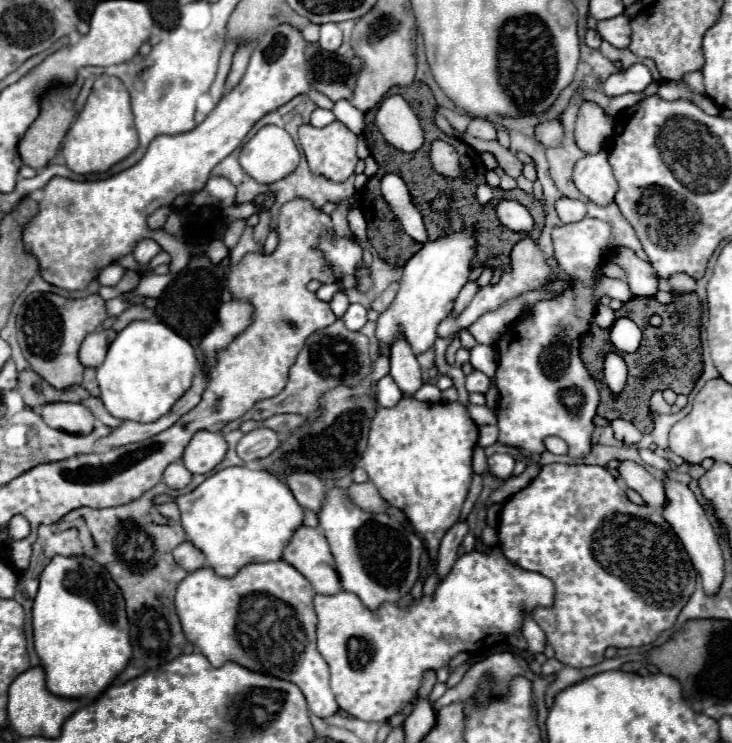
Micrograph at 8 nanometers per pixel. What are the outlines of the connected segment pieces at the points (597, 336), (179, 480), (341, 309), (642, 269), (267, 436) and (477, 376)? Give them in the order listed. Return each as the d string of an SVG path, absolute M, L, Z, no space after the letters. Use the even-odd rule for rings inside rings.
M592 326L590 332L586 336L582 336L582 346L580 346L580 356L584 366L588 368L590 376L596 380L596 384L600 384L600 390L604 388L602 384L602 362L604 362L604 354L614 352L616 348L610 342L610 332L602 330L598 326Z
M174 462L164 470L164 478L162 478L170 488L186 488L192 480L192 474L186 470L186 466L182 462Z
M336 292L334 298L332 298L332 302L330 302L330 308L332 308L332 312L336 314L336 318L342 318L344 312L348 310L348 306L350 306L348 296L346 296L344 292Z
M614 248L612 262L620 264L626 270L628 284L634 296L656 296L658 292L658 274L650 262L640 260L628 248Z
M258 428L252 430L248 434L244 434L244 438L238 444L238 456L244 462L254 462L260 458L266 458L268 454L272 454L272 450L276 450L276 446L280 446L278 434L266 428Z
M474 370L468 378L466 378L466 390L468 392L480 392L480 394L486 394L490 386L490 378L478 370Z

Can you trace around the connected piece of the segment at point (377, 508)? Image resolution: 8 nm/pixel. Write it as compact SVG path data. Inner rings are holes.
M372 482L352 484L348 488L348 496L352 498L354 504L358 504L366 512L386 512L388 510L388 504L378 494L378 490L376 490L376 486Z

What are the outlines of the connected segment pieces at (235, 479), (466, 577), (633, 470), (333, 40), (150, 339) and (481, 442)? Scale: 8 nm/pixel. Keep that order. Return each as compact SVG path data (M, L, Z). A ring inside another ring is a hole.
M248 466L224 468L208 476L196 490L178 496L176 504L182 514L182 526L186 530L186 538L206 554L208 566L218 576L224 578L234 576L242 566L250 562L280 560L284 546L288 546L292 534L304 522L304 508L296 502L290 488L274 474L268 474L268 470L252 470Z
M494 548L490 554L472 550L456 560L450 574L438 584L432 596L416 598L406 608L384 602L372 612L356 594L350 592L338 592L336 596L314 596L314 610L318 616L318 652L330 666L330 686L336 694L338 706L354 718L366 722L386 722L390 716L402 712L406 704L416 700L416 690L420 690L420 682L428 670L438 672L448 666L456 654L478 652L488 640L502 640L510 636L520 630L522 608L530 612L536 606L552 606L552 600L554 584L550 578L516 568L504 558L500 548Z
M622 460L618 466L620 478L624 480L624 484L632 490L636 490L644 502L648 506L664 506L664 484L660 478L652 476L648 470L644 470L640 464L630 462L630 460Z
M336 24L320 26L320 46L328 52L336 52L342 44L342 30Z
M138 320L118 332L118 336L114 338L114 342L108 348L106 360L96 368L96 378L98 378L100 392L102 392L100 398L112 416L116 416L120 420L154 422L160 416L168 414L168 410L174 406L174 402L184 396L184 392L192 384L192 378L196 376L196 370L200 370L200 362L188 340L180 338L176 332L172 332L162 322Z
M496 424L480 426L478 432L478 446L482 446L482 448L492 446L498 440L498 426Z

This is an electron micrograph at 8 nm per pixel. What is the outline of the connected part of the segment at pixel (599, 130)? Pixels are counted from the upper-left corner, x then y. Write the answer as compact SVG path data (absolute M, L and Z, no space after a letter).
M594 102L582 104L576 120L576 144L584 154L598 154L602 144L612 136L614 120L602 112Z

